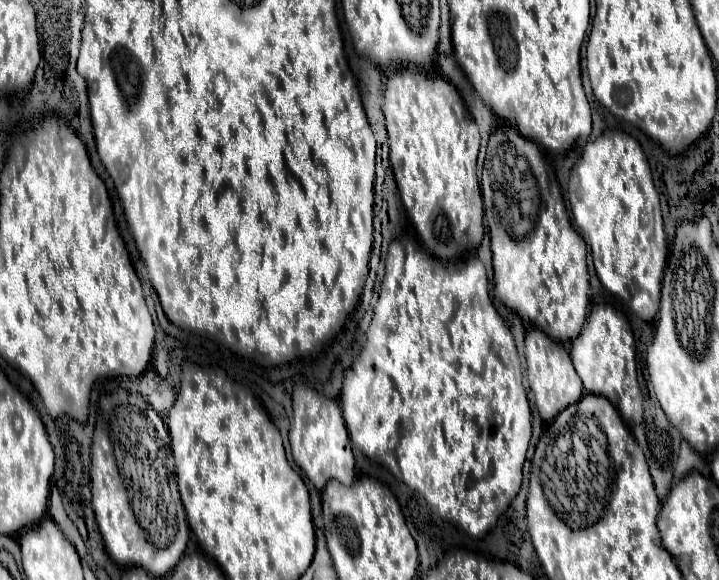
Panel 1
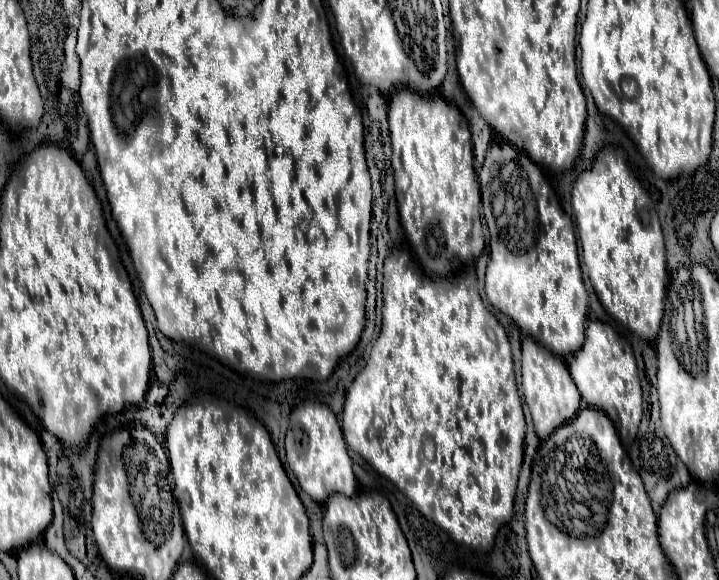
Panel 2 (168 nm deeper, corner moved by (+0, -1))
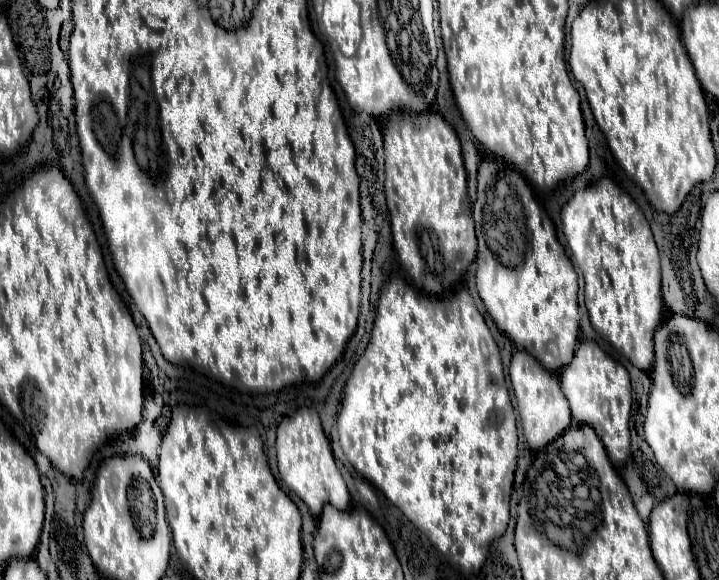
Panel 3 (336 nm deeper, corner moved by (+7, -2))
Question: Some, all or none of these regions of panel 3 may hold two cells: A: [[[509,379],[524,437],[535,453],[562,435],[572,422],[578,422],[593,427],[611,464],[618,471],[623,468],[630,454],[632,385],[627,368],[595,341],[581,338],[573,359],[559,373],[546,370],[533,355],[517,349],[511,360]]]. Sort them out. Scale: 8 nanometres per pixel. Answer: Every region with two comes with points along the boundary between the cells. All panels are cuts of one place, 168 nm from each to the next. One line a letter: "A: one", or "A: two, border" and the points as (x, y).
A: two, border (559, 373), (560, 389), (568, 402), (571, 418), (574, 421)

